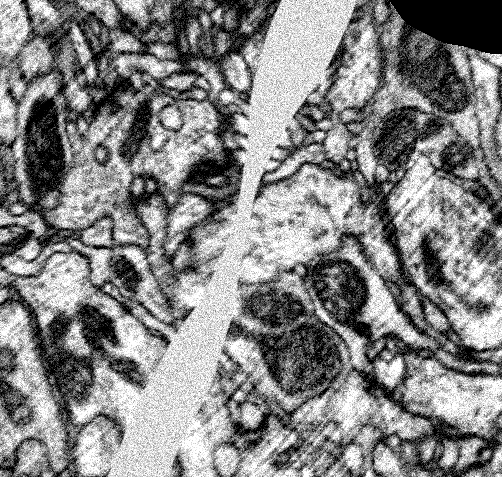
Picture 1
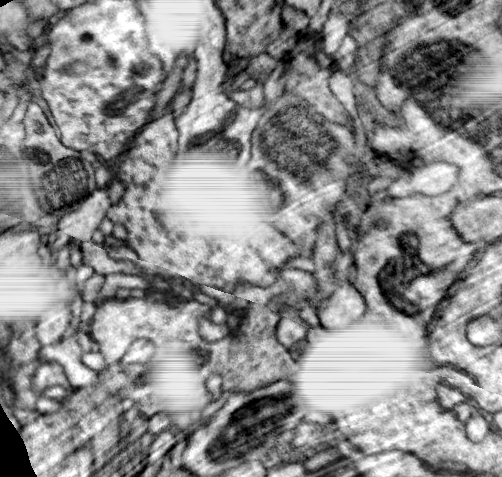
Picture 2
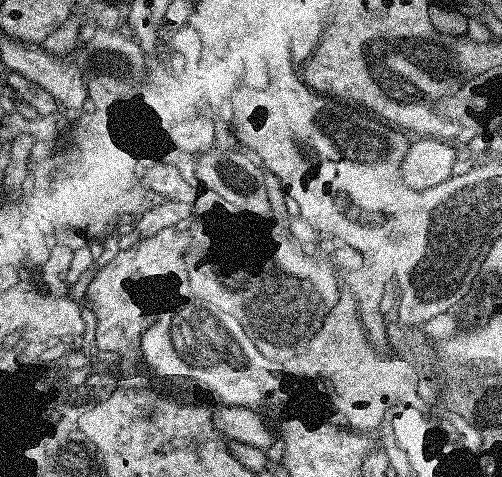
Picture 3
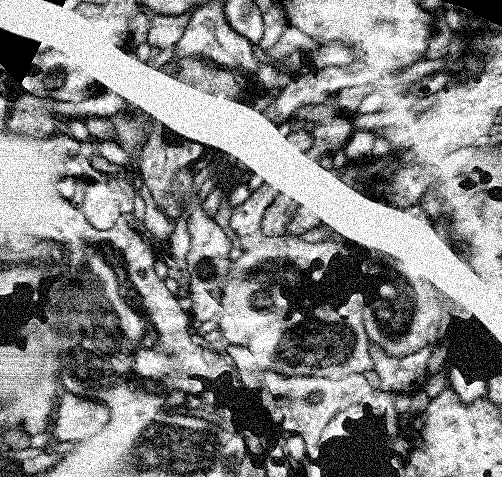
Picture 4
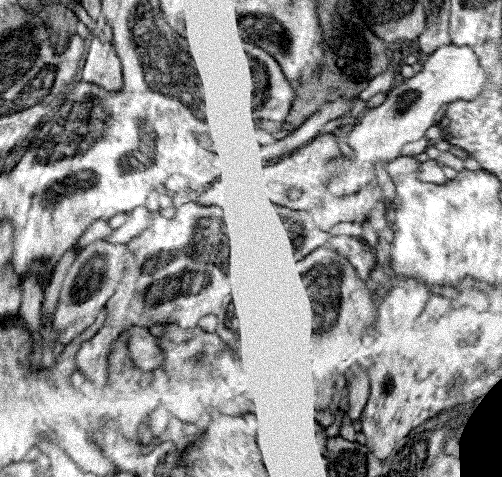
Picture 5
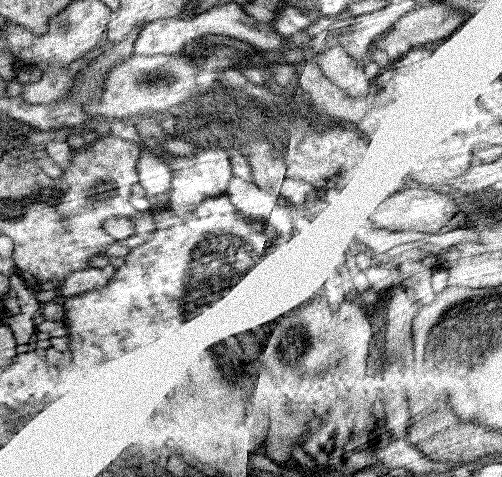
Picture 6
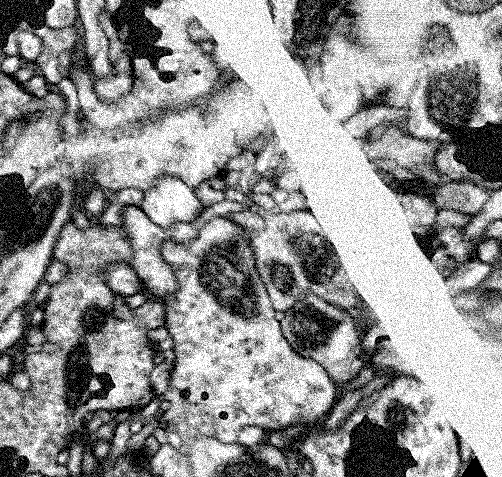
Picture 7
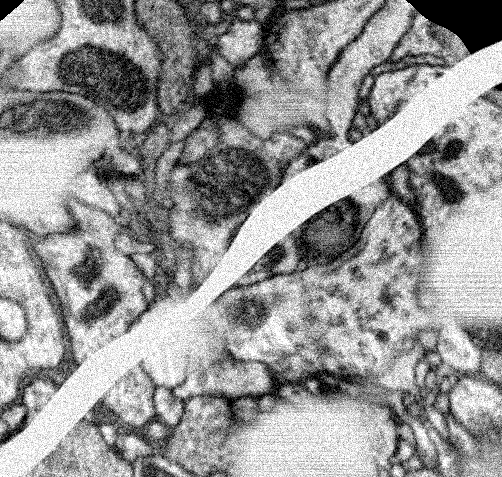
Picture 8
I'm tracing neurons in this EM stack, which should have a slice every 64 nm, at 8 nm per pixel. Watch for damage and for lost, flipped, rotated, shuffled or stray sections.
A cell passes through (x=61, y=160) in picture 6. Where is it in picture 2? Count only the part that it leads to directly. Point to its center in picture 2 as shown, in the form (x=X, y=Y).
(x=157, y=423)

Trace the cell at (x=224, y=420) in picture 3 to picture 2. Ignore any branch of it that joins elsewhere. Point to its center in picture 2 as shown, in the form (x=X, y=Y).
(x=198, y=240)

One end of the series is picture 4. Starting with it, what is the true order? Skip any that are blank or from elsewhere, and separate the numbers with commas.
4, 5, 3, 1, 2, 8, 7, 6

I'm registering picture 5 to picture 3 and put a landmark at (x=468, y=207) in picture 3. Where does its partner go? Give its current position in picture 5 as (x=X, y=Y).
(x=146, y=48)

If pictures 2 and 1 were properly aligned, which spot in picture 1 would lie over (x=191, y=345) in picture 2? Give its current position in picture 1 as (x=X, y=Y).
(x=146, y=152)

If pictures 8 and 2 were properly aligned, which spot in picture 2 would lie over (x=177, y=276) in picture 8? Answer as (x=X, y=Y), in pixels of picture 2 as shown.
(x=329, y=232)

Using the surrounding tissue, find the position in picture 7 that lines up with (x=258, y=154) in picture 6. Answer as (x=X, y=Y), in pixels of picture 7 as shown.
(x=133, y=171)

